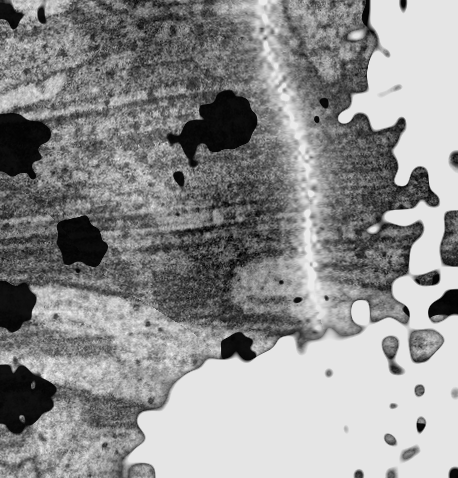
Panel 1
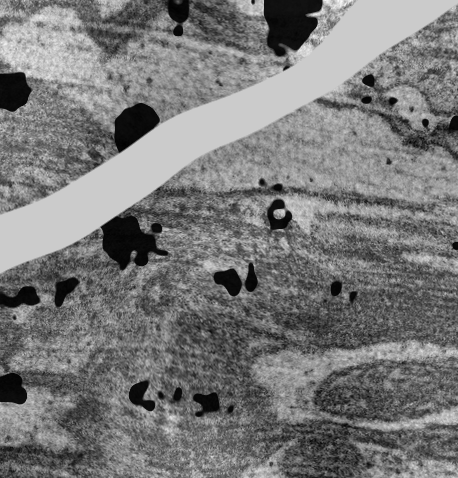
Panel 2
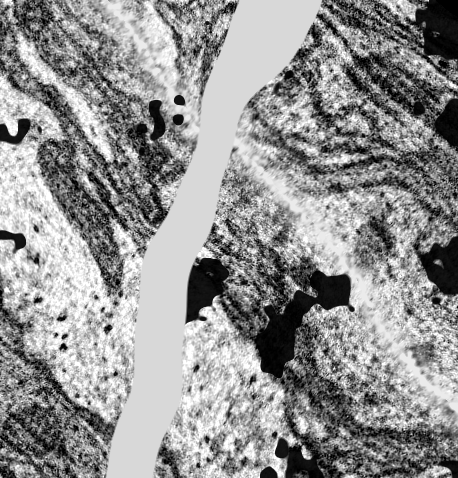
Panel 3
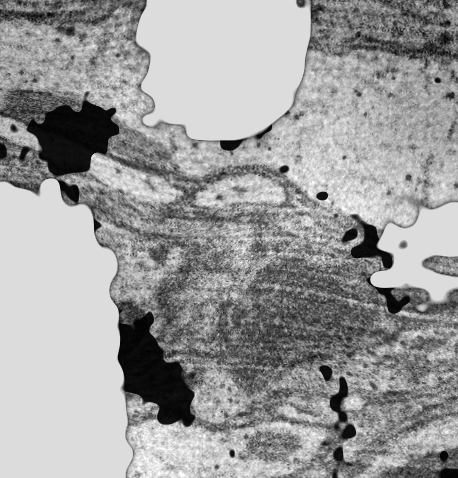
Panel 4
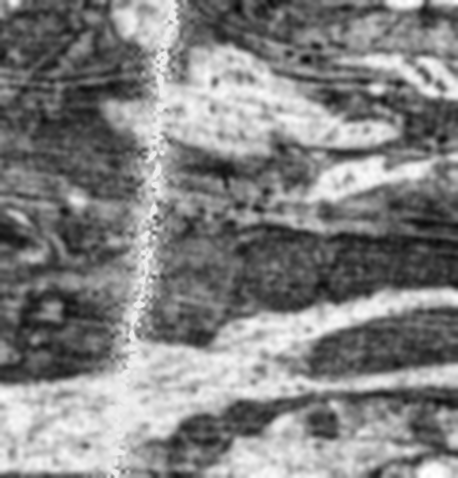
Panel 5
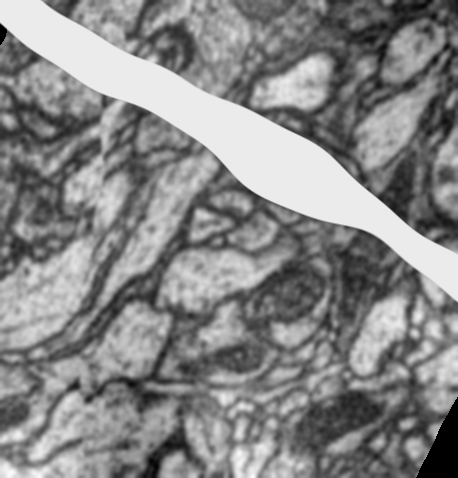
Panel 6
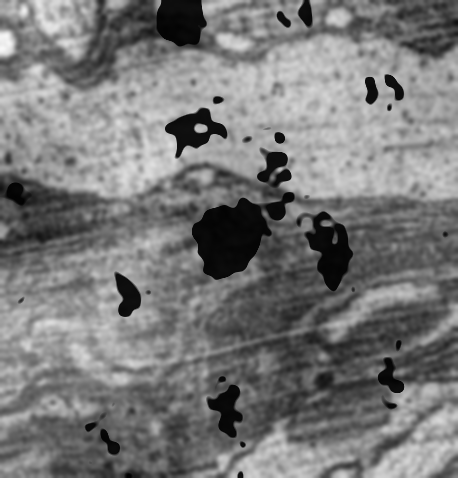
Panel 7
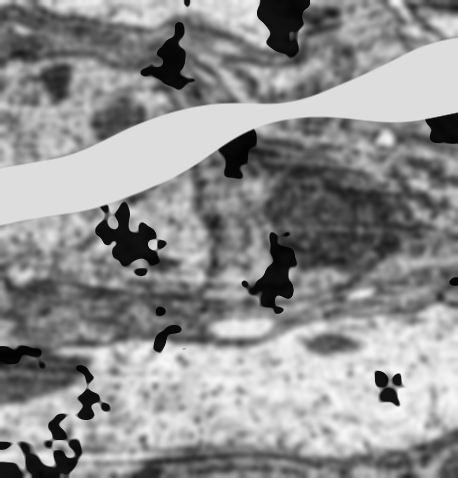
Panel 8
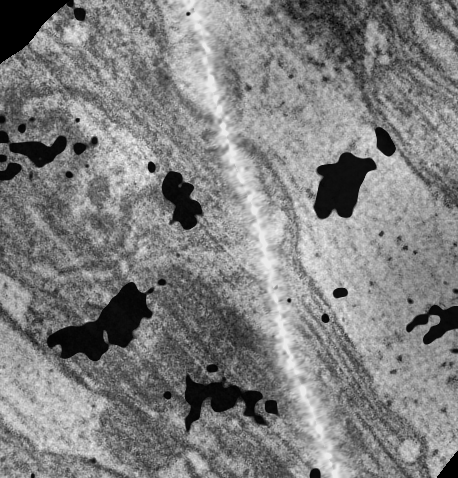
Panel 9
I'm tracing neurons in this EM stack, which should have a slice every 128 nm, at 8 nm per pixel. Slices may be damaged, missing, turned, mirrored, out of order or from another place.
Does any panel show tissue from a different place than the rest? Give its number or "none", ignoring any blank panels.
6

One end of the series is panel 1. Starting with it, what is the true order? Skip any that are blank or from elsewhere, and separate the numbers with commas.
1, 5, 2, 7, 9, 4, 8, 3

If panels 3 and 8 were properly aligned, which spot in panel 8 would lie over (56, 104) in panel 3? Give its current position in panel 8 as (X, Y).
(441, 299)

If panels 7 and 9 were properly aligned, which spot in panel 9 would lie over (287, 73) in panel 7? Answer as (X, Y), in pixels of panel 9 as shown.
(389, 190)

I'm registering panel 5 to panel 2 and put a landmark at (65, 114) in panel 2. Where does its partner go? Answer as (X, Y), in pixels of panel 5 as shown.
(87, 157)

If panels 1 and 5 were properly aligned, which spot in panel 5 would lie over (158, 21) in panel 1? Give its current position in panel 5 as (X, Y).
(315, 33)

